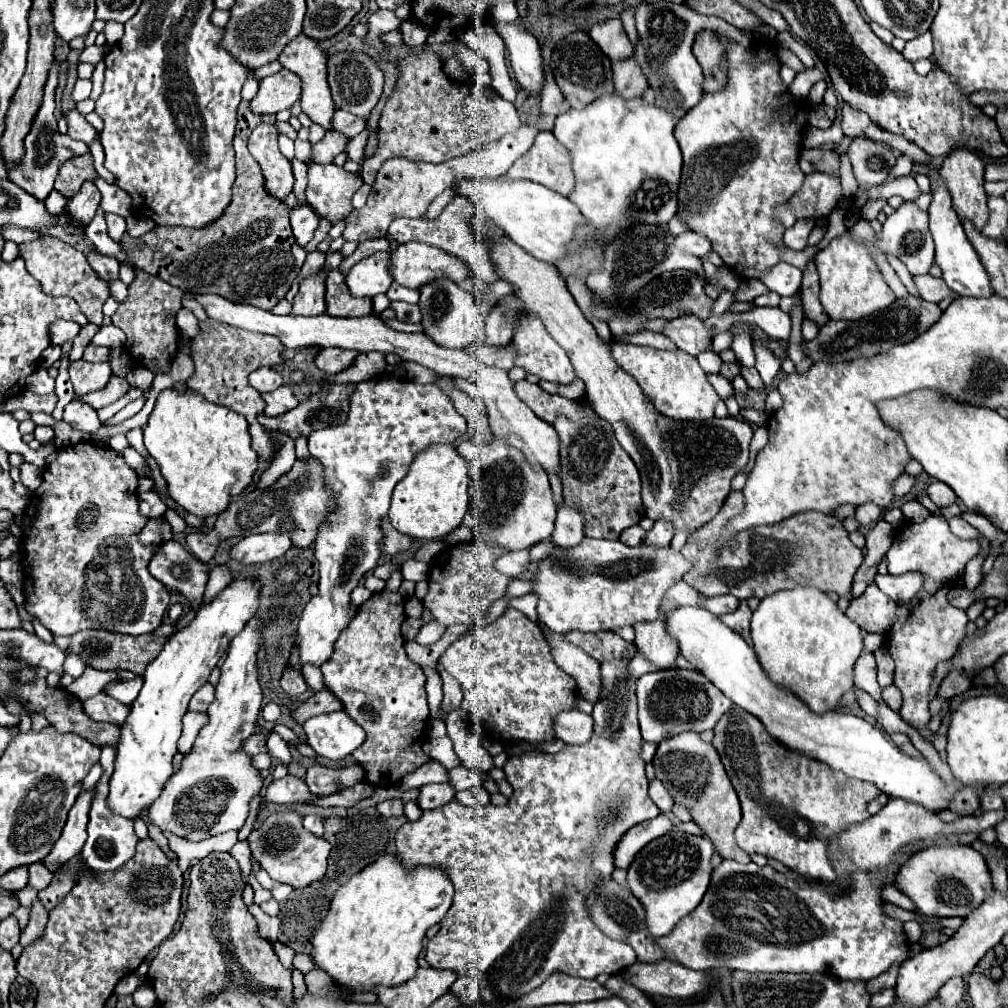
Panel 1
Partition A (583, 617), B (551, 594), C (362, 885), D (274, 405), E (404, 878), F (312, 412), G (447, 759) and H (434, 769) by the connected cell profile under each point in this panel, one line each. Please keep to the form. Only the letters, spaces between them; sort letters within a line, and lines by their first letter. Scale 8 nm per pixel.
A B
C E
D
F
G
H

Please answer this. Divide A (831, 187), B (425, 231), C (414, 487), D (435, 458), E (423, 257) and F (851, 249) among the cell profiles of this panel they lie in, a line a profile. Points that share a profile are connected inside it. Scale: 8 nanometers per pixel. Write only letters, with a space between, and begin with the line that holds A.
A
B
C D
E
F

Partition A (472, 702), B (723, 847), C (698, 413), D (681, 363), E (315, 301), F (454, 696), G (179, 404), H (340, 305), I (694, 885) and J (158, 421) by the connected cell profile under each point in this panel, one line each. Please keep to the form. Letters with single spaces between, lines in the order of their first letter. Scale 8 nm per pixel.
A
B
C D
E
F
G J
H
I

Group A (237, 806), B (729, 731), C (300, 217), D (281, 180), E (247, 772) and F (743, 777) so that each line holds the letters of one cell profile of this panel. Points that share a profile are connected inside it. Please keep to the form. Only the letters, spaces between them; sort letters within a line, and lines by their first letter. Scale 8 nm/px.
A E
B F
C
D

